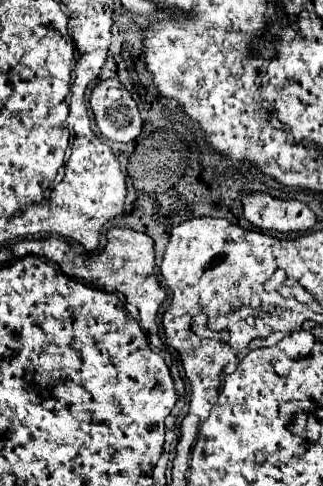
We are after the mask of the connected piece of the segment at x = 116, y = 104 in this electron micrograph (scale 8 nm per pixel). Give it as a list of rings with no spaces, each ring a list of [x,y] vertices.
[[[118,80],[100,82],[90,96],[96,126],[106,140],[132,142],[142,132],[138,106]]]

